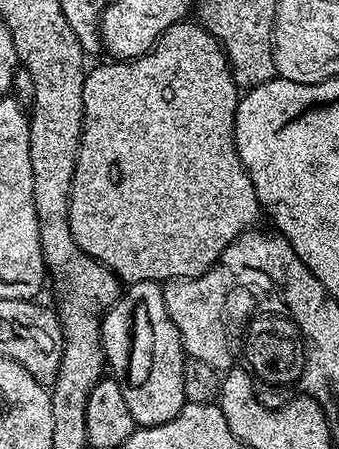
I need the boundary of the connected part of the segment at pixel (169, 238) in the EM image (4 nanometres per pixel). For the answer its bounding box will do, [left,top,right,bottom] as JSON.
[69,20,261,284]

